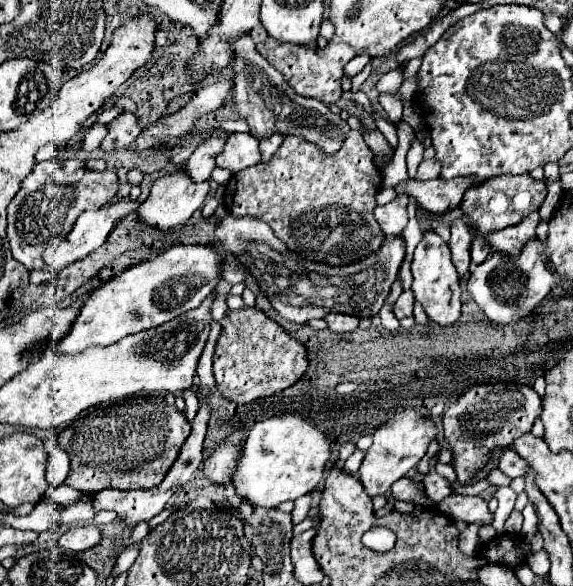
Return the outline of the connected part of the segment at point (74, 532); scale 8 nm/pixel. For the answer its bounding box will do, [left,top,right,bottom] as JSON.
[59,527,101,553]

